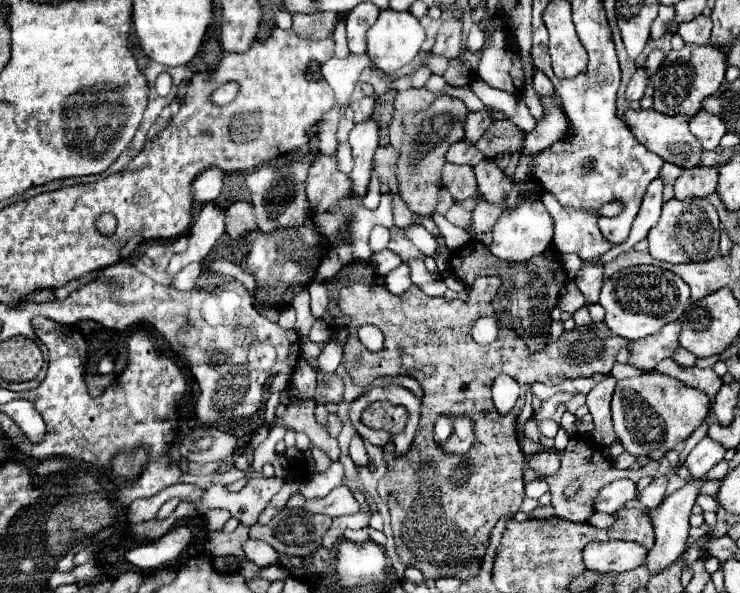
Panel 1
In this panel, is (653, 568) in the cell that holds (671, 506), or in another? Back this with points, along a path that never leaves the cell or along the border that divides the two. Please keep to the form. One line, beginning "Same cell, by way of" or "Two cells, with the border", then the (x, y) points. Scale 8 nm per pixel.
Same cell, by way of (667, 556)

